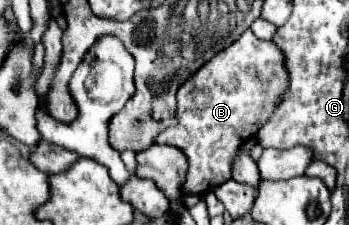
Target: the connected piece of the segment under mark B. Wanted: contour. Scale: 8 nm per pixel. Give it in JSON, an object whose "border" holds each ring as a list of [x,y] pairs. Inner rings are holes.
{"border":[[[251,29],[179,87],[179,123],[159,133],[155,143],[173,145],[185,153],[189,163],[183,183],[185,195],[203,195],[231,179],[231,159],[237,149],[259,131],[259,125],[271,117],[275,101],[285,87],[287,73],[283,73],[283,53],[279,53],[271,41],[257,39]]]}

